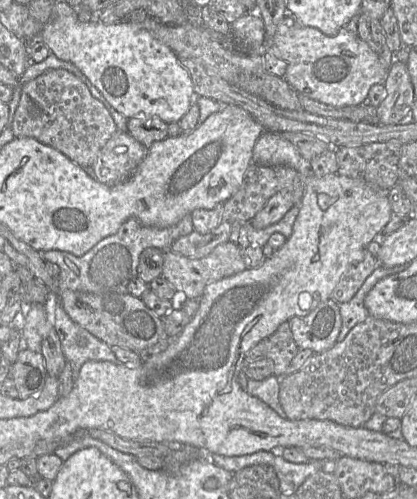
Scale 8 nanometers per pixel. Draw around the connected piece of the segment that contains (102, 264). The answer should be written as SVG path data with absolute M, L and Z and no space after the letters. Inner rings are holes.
M191 214L185 215L178 223L170 226L157 227L145 225L137 218L126 219L116 233L106 236L97 242L82 256L76 256L68 251L57 249L42 251L45 261L56 263L60 267L58 275L59 295L63 290L88 291L104 293L109 291L126 293L128 285L137 276L139 257L148 247L170 250L173 242L180 236L194 230Z

